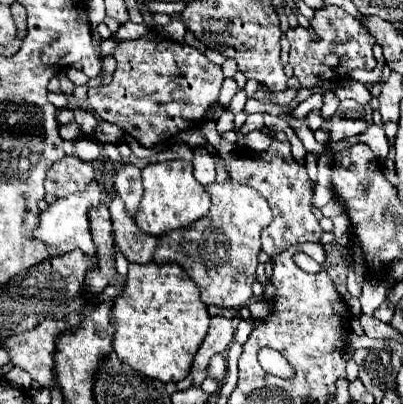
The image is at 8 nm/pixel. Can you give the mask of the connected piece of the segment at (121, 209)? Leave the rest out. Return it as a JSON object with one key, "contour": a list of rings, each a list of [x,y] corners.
{"contour":[[[103,173],[103,187],[111,195],[109,211],[113,215],[113,233],[117,249],[127,257],[129,263],[149,263],[153,259],[157,239],[151,235],[145,235],[137,225],[135,219],[127,215],[125,203],[119,199],[119,195],[113,189],[113,175]]]}

